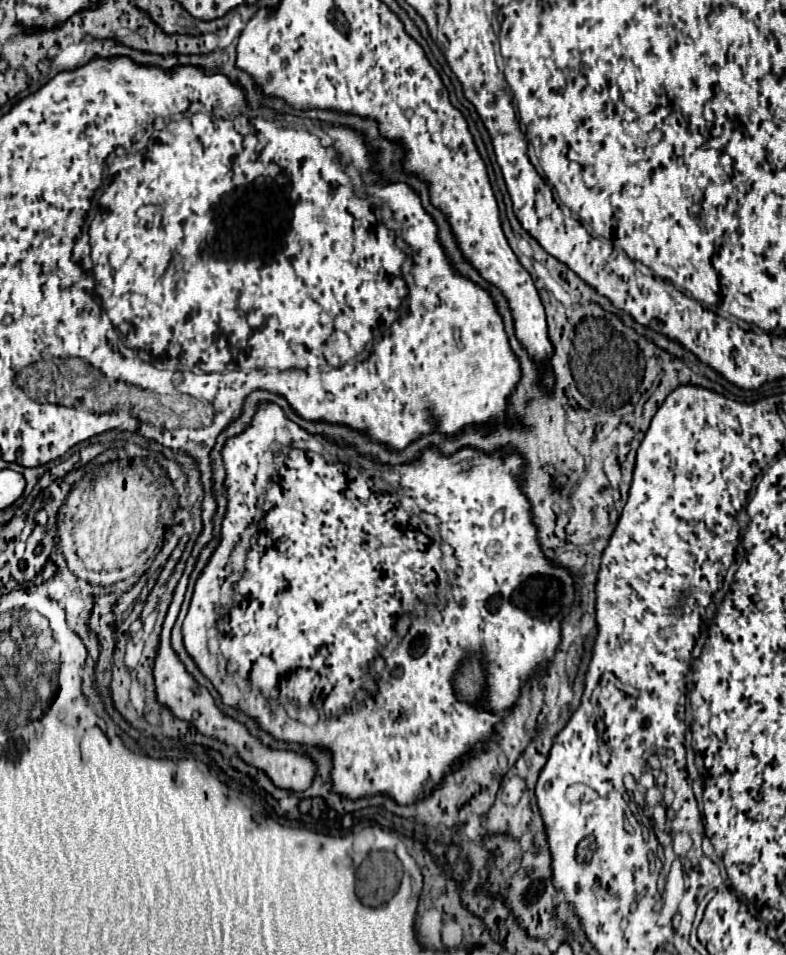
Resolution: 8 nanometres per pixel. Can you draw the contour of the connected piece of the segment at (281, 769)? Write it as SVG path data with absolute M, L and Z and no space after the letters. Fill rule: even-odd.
M187 564L187 572L185 576L181 578L181 582L177 584L177 590L175 590L175 596L173 596L173 602L169 606L169 612L165 616L165 622L163 622L163 632L161 632L161 644L159 644L159 654L157 654L157 660L155 660L155 684L157 684L157 698L161 704L169 706L171 712L181 718L181 720L187 720L191 724L197 726L197 730L205 736L213 736L213 738L219 738L223 740L225 744L233 746L237 750L237 754L249 762L251 766L257 766L261 768L271 780L275 786L279 788L285 788L285 790L291 790L291 792L303 792L307 790L313 780L315 780L315 774L317 774L317 764L311 756L307 754L297 754L293 750L271 750L269 746L265 746L261 740L257 740L245 724L233 720L233 718L227 718L215 704L213 696L207 692L205 686L199 686L193 677L187 672L184 664L179 660L175 650L171 648L171 628L179 616L179 610L181 610L181 604L183 604L183 596L185 596L185 590L187 590L187 582L189 582L189 574L191 574L191 568Z

